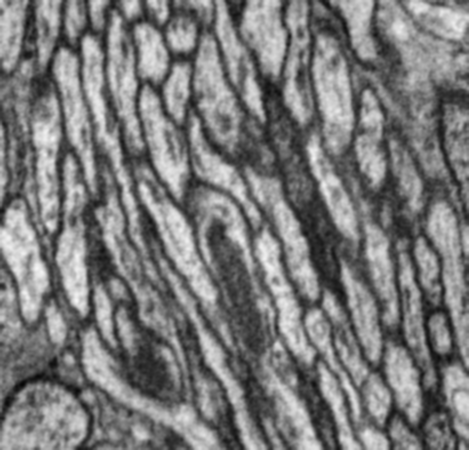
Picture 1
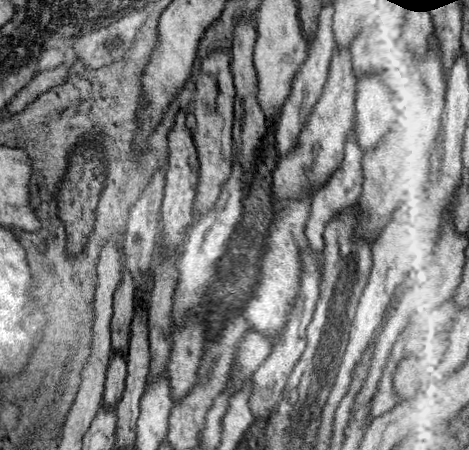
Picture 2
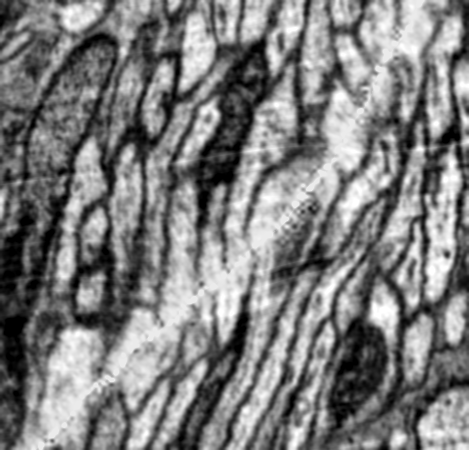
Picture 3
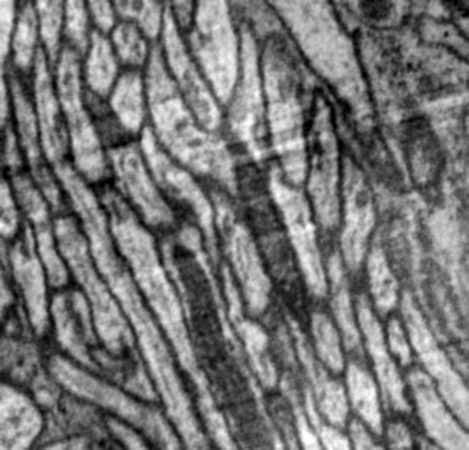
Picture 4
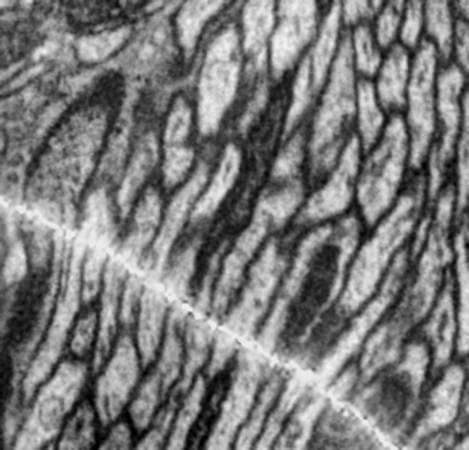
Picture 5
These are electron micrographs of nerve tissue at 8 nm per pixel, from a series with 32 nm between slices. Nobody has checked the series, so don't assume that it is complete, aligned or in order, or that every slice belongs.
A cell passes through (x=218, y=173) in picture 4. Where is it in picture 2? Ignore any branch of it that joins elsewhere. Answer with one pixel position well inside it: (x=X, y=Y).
(x=320, y=146)

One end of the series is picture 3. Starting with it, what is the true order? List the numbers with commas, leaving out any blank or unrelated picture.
3, 5, 1, 2, 4

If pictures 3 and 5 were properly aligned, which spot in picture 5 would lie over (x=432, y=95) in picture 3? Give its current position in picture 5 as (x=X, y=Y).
(x=464, y=136)

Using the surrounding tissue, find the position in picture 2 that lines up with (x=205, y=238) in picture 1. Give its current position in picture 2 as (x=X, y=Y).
(x=367, y=251)

